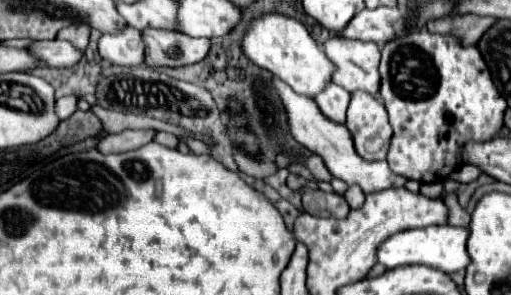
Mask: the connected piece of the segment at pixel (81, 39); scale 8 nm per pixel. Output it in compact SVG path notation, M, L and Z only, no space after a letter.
M79 24L79 26L67 26L65 30L61 30L61 32L57 34L57 38L69 40L75 48L85 50L85 48L87 48L87 42L89 42L89 32L91 32L91 28L85 26L85 24Z

